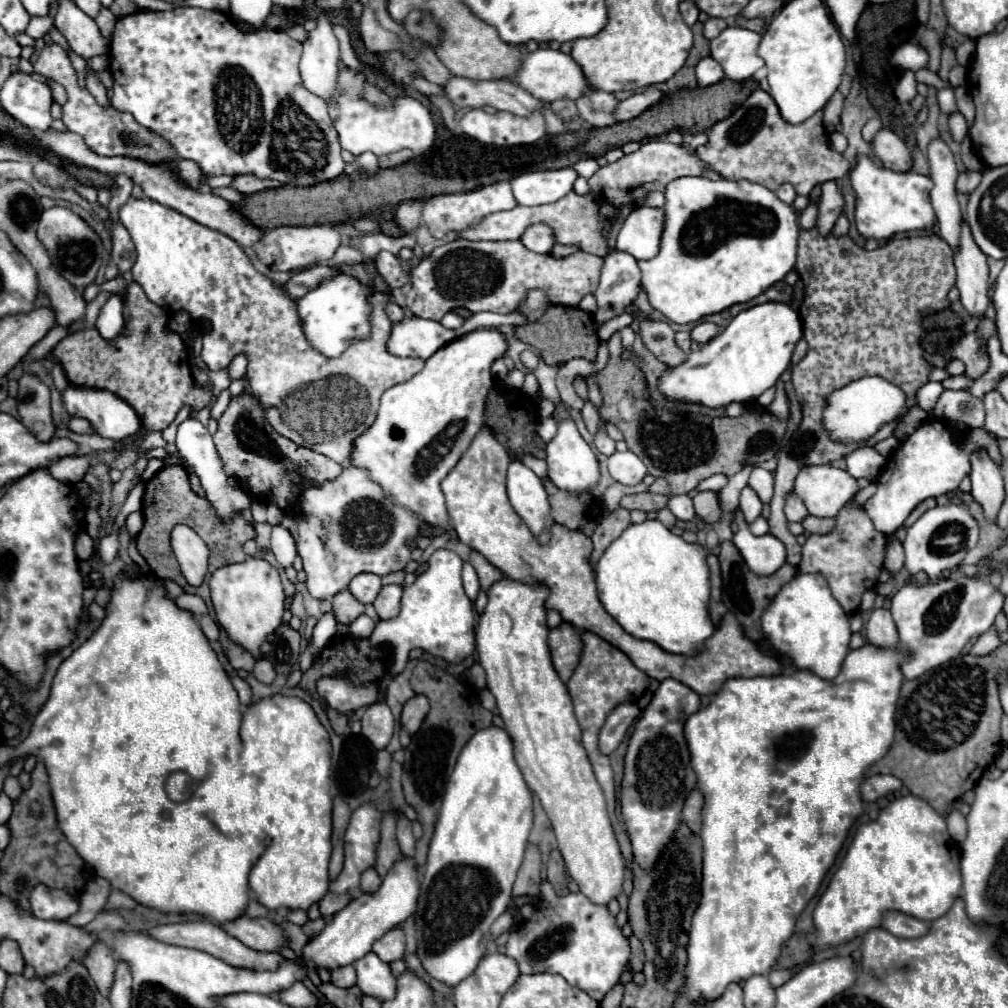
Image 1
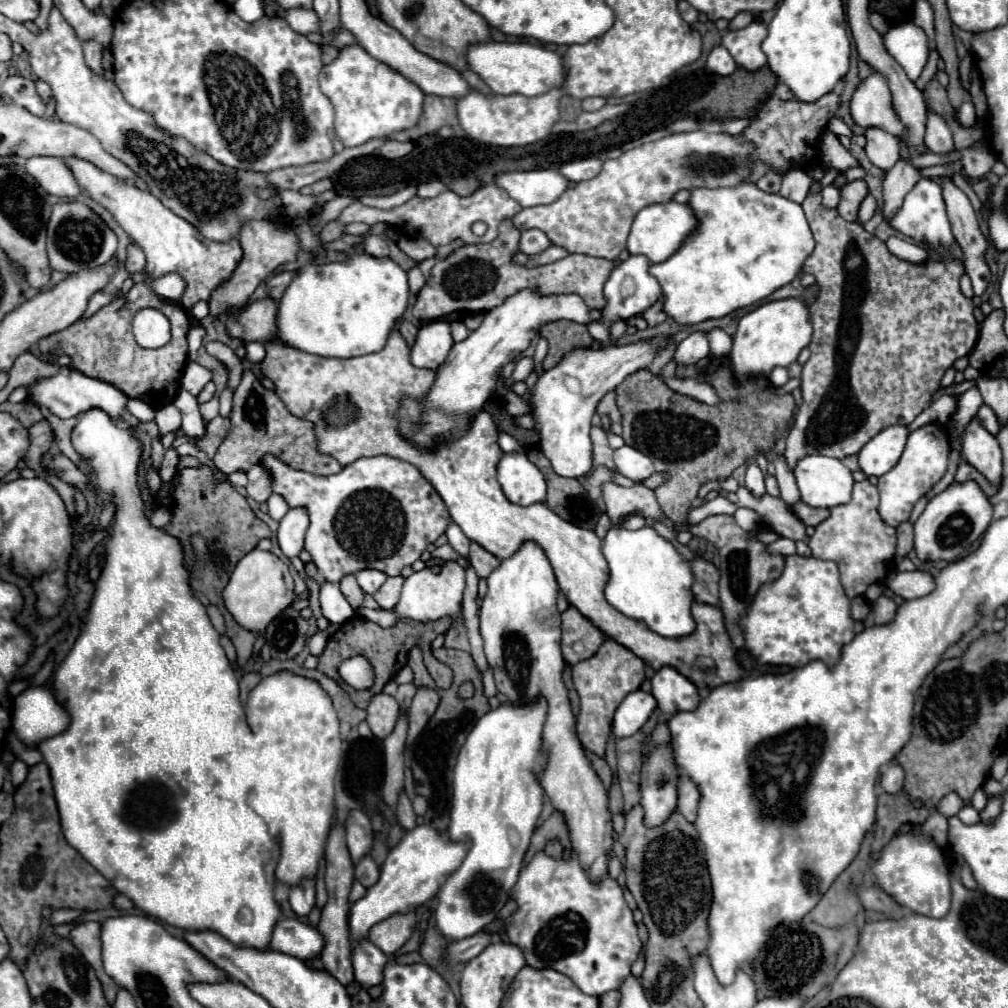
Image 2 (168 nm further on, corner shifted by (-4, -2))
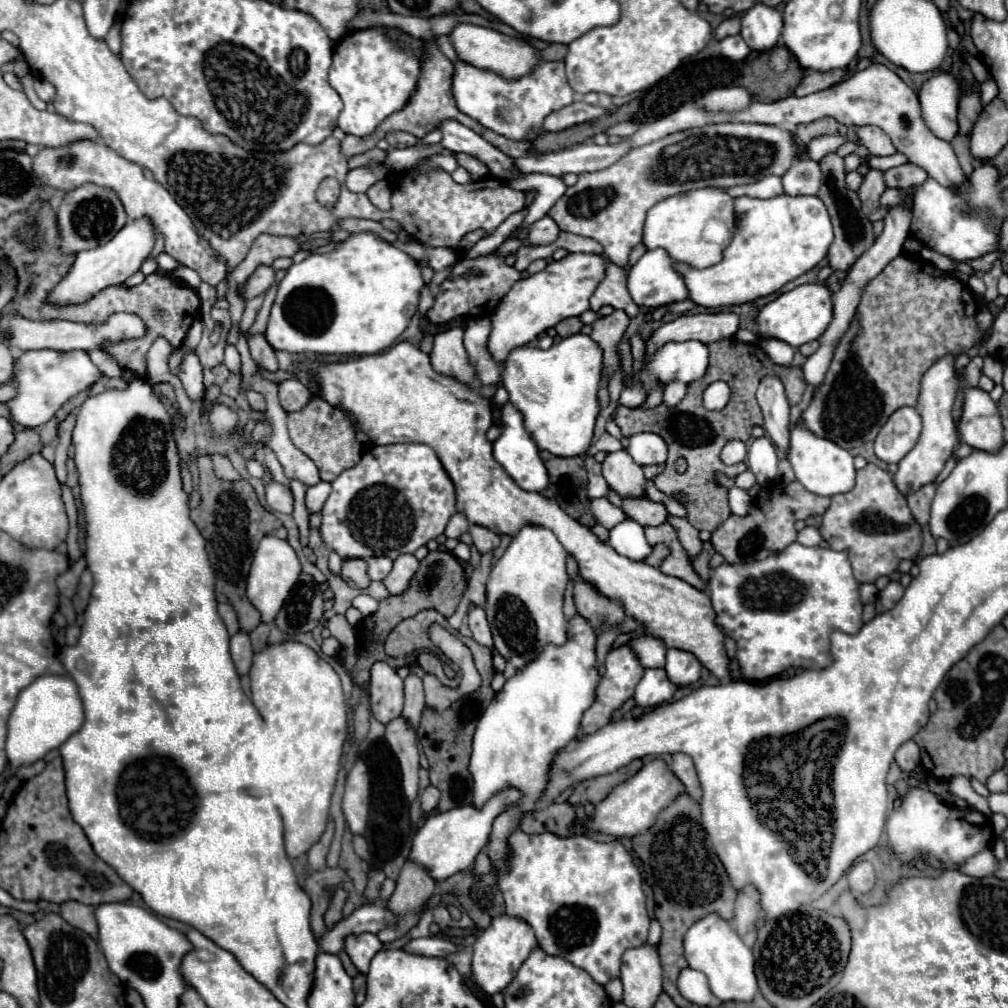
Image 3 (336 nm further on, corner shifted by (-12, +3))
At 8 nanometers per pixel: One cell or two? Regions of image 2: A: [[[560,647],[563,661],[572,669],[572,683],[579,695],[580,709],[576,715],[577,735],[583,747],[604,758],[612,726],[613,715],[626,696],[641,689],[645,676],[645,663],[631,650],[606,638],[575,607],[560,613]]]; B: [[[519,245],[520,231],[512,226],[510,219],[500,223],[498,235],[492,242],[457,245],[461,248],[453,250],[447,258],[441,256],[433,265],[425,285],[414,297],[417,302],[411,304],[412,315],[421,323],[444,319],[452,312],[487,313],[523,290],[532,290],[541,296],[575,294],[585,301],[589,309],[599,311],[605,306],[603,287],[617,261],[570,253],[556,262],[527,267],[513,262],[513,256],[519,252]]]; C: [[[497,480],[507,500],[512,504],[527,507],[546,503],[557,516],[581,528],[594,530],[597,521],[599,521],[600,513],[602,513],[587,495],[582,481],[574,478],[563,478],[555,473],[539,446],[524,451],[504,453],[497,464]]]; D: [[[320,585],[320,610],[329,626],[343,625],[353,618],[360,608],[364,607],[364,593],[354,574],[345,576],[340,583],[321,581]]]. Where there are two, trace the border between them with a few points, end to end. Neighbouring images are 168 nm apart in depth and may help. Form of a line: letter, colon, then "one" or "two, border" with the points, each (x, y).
A: two, border (606, 638), (593, 655), (576, 662), (570, 667)
B: one
C: two, border (526, 450), (525, 454), (544, 478), (546, 502)
D: two, border (340, 583), (340, 592), (356, 612)

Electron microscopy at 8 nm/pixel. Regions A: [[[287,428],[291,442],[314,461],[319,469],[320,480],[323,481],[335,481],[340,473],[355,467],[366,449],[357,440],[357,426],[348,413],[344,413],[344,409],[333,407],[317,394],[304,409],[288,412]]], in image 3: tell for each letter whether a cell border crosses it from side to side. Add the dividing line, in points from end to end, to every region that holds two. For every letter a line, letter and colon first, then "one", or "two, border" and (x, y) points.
A: one

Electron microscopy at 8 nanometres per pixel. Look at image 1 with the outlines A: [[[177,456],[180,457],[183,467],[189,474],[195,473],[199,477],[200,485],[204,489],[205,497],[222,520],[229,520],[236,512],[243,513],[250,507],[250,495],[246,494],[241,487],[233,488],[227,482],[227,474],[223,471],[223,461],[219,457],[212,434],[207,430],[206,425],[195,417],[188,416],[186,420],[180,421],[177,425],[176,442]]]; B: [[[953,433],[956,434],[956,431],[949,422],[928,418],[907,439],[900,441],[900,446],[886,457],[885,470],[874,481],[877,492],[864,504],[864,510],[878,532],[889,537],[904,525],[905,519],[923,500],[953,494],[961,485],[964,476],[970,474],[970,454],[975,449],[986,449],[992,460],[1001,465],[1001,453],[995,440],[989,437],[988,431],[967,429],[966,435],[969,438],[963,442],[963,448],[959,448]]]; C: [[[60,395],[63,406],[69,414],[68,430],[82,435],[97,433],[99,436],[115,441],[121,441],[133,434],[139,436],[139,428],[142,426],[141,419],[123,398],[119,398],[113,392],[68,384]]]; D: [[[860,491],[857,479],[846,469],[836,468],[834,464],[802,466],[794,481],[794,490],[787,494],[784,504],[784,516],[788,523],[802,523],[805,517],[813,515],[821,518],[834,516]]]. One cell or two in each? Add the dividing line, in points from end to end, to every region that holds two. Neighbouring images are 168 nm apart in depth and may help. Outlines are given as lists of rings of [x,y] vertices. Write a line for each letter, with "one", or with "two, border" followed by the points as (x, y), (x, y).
A: one
B: one
C: two, border (69, 417), (73, 415), (84, 417), (91, 424), (95, 432)
D: two, border (794, 491), (804, 503), (809, 514)

